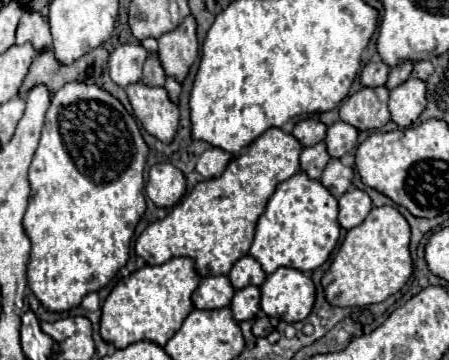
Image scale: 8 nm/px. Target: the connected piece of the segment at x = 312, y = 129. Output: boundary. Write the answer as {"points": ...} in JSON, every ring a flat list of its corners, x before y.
{"points":[[301,120,301,122,297,122,295,124,295,128,293,128,293,136,301,142,301,146,315,146,315,144,319,144,323,138,325,138,325,130,327,130,327,126,325,124,321,124,319,120]]}

